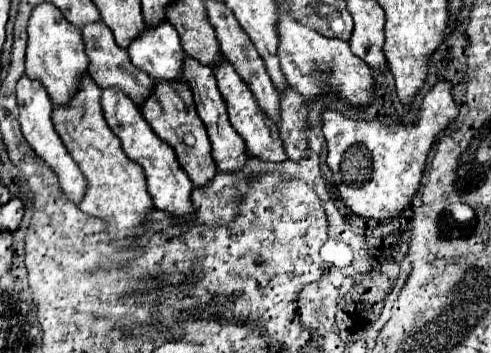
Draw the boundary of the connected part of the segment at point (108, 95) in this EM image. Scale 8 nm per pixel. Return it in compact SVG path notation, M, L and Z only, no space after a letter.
M104 90L102 92L102 110L104 110L104 118L106 118L108 126L120 138L122 150L126 152L126 156L136 160L144 168L146 180L148 180L148 192L154 200L154 206L158 210L170 212L176 218L176 222L192 220L194 206L192 206L190 196L192 196L194 186L192 186L190 178L184 174L184 170L180 168L180 164L176 162L174 150L170 146L166 146L166 142L154 134L154 130L148 126L148 122L144 122L142 112L136 110L136 106L132 106L132 102L128 102L128 98L124 98L122 94L116 94L114 90Z

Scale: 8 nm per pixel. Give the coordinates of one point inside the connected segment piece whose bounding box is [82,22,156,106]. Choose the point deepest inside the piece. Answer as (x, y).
(110, 67)

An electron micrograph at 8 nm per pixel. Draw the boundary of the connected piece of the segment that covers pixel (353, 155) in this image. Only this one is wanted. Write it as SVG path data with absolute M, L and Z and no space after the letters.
M438 82L432 92L424 96L420 120L414 126L386 124L388 118L358 122L332 110L322 114L322 132L328 142L328 166L334 174L340 198L356 216L388 220L398 218L404 208L410 206L420 188L420 178L432 144L438 134L458 118L458 106L454 104L450 90L448 82Z

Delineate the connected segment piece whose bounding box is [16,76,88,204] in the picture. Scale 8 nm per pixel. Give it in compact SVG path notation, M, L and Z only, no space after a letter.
M22 76L18 80L18 84L16 84L16 94L18 94L18 106L20 106L20 130L22 130L22 136L26 138L26 142L30 144L30 148L36 152L36 156L42 158L54 170L54 174L60 180L62 194L70 202L80 204L82 198L84 198L84 192L86 192L84 188L86 188L88 182L80 174L80 168L76 166L76 162L72 160L72 156L68 154L66 146L62 144L60 136L54 130L54 124L52 124L52 108L54 106L52 106L52 100L48 98L48 92L44 90L44 86L40 86L40 82Z

